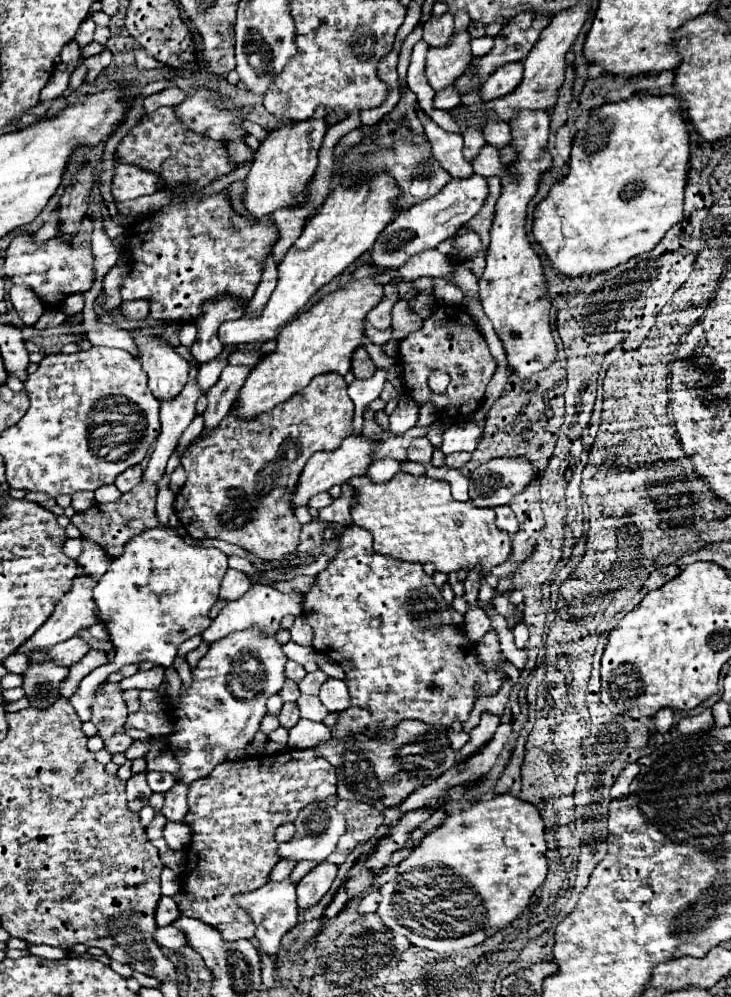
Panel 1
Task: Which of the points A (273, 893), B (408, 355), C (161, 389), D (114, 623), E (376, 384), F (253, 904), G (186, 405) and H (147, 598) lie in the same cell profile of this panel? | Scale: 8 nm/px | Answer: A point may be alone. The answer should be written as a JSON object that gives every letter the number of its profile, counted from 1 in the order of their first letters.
{"A":1,"B":2,"C":3,"D":4,"E":5,"F":1,"G":6,"H":4}

